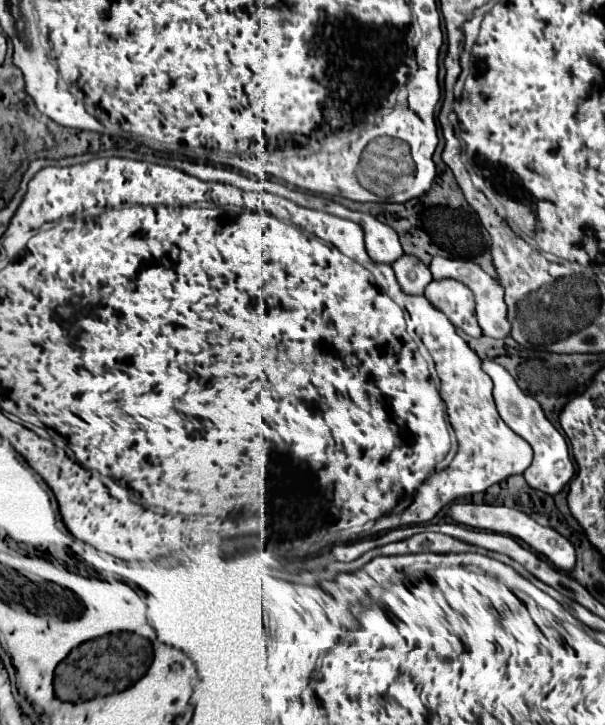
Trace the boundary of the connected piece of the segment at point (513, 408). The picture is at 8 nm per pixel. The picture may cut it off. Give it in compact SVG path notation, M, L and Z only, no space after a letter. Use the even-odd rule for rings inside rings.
M486 359L486 361L482 363L482 369L484 369L484 371L492 377L492 381L494 381L494 401L496 401L496 407L498 407L500 417L508 423L508 427L510 427L512 431L516 431L518 435L522 435L522 437L532 445L532 449L534 449L534 461L532 461L532 465L524 471L524 477L526 477L528 485L530 485L532 489L544 491L544 493L548 493L548 495L552 495L552 497L558 495L558 493L570 483L570 479L572 479L574 473L576 473L576 469L574 469L574 459L572 459L572 455L570 455L570 449L568 449L568 445L566 445L566 439L564 439L564 437L560 435L560 431L546 419L542 407L538 405L538 401L536 401L532 395L524 393L524 391L516 385L514 377L512 377L502 365L498 365L498 363Z

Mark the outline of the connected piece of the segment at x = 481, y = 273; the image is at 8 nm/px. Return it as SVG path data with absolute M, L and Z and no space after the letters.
M434 257L430 263L430 271L432 277L436 281L440 279L456 279L464 285L468 285L476 299L478 299L478 319L480 319L480 327L484 327L484 335L486 337L494 337L494 339L504 339L510 335L512 325L508 321L508 305L504 301L504 287L492 277L488 275L480 265L472 263L472 261L464 261L464 259L446 259L446 257Z

